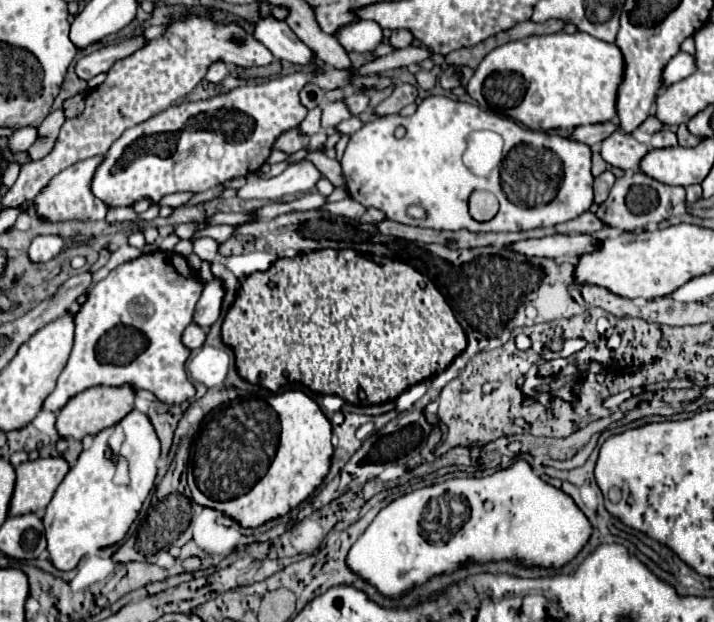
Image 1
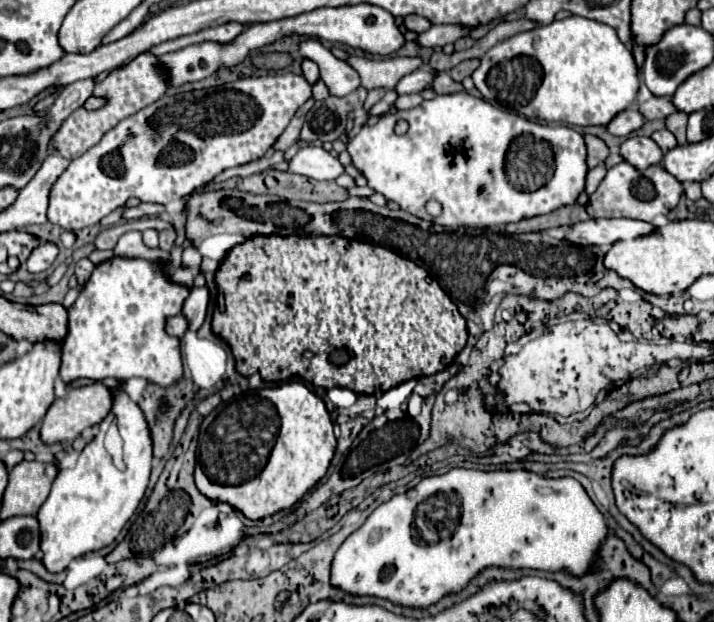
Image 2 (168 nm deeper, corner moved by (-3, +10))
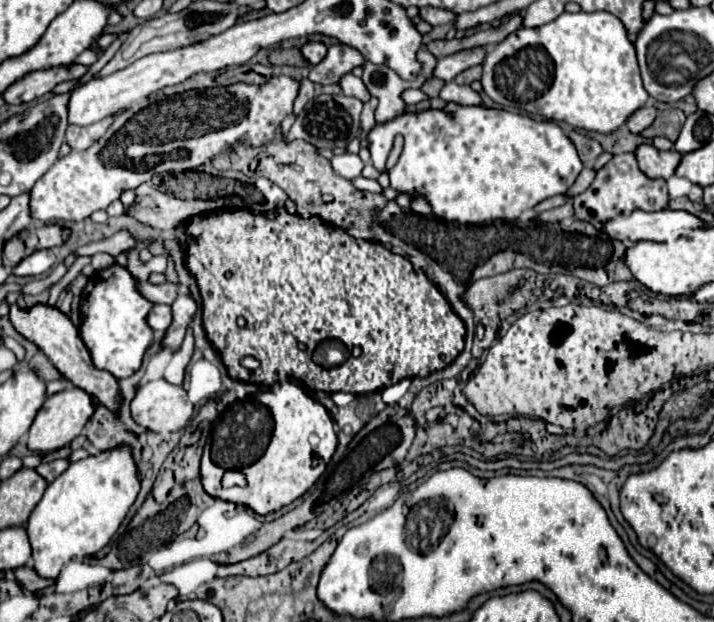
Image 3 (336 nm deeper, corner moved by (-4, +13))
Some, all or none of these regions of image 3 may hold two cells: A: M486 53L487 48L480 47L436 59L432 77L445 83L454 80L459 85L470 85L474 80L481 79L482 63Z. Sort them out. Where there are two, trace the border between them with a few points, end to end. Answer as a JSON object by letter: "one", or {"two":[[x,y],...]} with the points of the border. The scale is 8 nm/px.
{"A":{"two":[[481,65],[477,63],[467,67],[454,79]]}}

